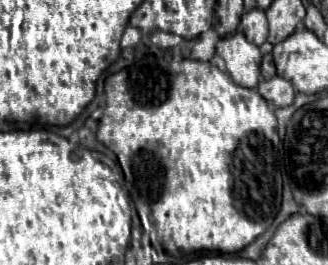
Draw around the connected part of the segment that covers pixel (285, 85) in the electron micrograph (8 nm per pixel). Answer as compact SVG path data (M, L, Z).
M275 76L271 80L263 80L259 82L257 86L259 94L275 108L285 108L285 106L291 106L293 104L293 98L295 98L295 88L289 80L281 78L281 76Z

